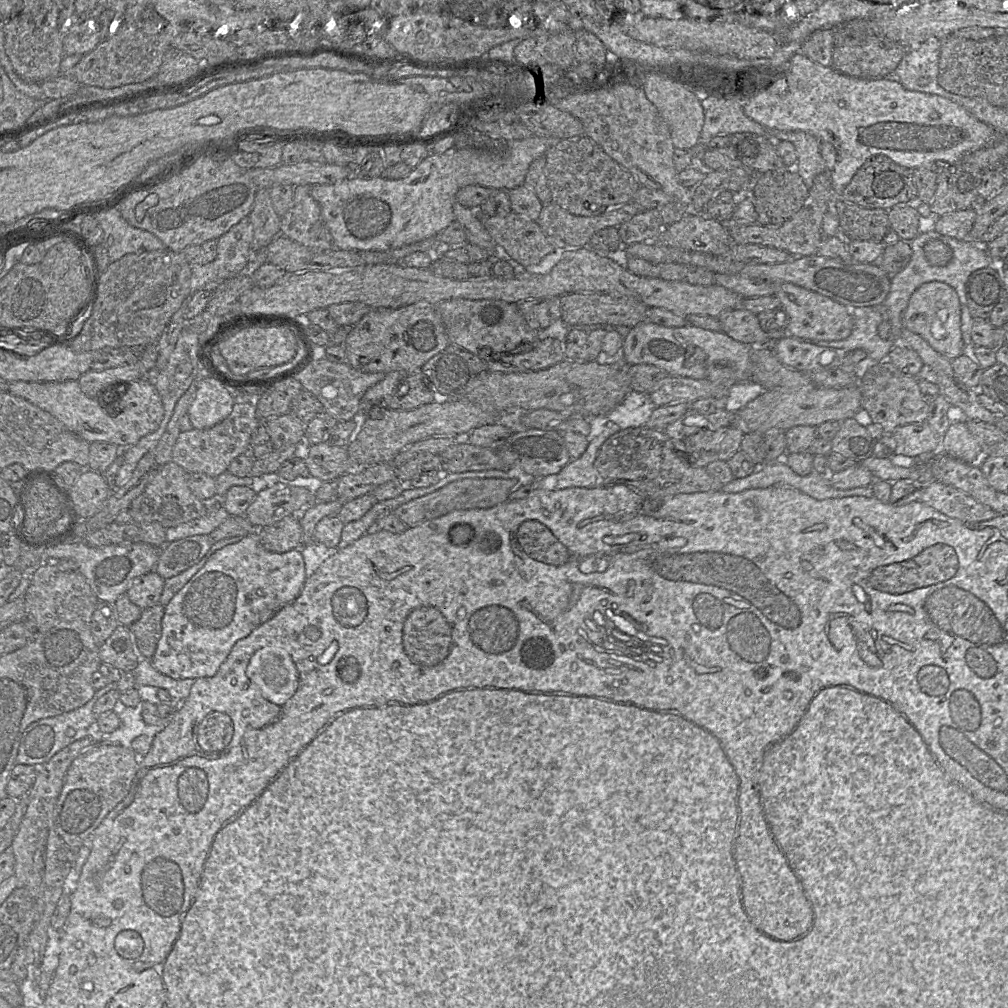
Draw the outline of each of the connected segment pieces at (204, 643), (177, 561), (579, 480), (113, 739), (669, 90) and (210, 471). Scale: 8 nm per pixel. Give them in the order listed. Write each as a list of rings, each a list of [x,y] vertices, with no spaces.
[[[256,531],[244,536],[239,542],[227,545],[211,555],[205,565],[173,596],[165,607],[162,619],[162,635],[157,649],[152,657],[152,665],[161,674],[174,679],[197,679],[214,676],[220,665],[229,655],[235,643],[249,635],[254,629],[270,619],[277,611],[293,601],[301,592],[306,580],[305,563],[300,549],[293,549],[284,553],[271,552],[260,544]]]
[[[209,535],[181,538],[162,547],[154,571],[163,579],[169,579],[197,564],[213,545]]]
[[[608,421],[602,432],[593,438],[578,459],[570,462],[557,474],[556,489],[572,487],[593,488],[601,480],[594,463],[602,444],[621,428],[612,421]]]
[[[118,700],[113,711],[118,714],[120,725],[114,732],[104,735],[101,743],[131,748],[132,741],[143,733],[146,726],[141,710],[141,702],[135,707],[127,707]]]
[[[653,70],[637,71],[634,81],[643,88],[648,100],[657,108],[659,115],[668,125],[674,147],[686,150],[691,155],[691,149],[700,141],[705,119],[696,91],[670,76]]]
[[[255,401],[234,403],[231,413],[220,423],[204,429],[180,432],[172,451],[172,461],[187,472],[206,474],[213,478],[226,471],[230,463],[244,452],[250,452],[250,438],[260,418]]]

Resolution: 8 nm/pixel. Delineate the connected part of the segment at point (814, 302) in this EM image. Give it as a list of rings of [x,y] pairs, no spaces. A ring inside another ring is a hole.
[[[775,283],[780,309],[787,316],[786,334],[802,340],[842,340],[853,330],[853,318],[846,306],[826,296],[791,283]]]

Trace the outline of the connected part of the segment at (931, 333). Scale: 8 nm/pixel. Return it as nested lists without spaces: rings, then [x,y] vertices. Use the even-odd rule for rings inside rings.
[[[944,282],[924,283],[912,293],[903,315],[903,326],[920,335],[934,350],[949,360],[965,353],[959,297],[955,289]]]

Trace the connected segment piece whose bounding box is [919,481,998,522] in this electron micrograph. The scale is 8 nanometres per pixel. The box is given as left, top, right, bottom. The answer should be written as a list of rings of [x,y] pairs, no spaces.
[[[938,481],[926,485],[919,501],[949,517],[965,522],[991,520],[998,515],[965,492]]]

